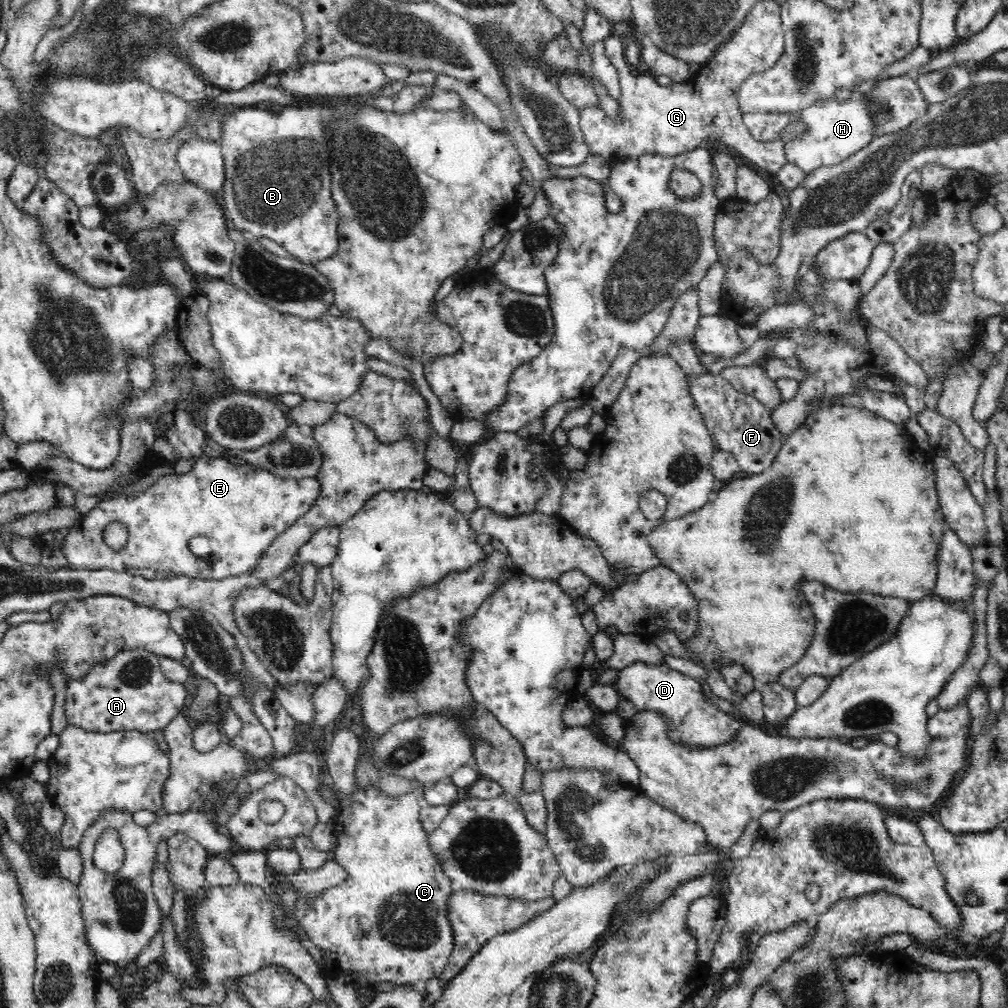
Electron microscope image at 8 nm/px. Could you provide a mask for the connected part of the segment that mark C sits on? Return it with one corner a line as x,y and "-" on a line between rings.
372,784
364,790
356,792
353,796
352,805
344,805
337,808
337,819
334,825
337,845
335,846
335,861
346,870
345,879
336,886
324,889
316,898
307,900
300,894
297,894
295,905
295,920
299,928
304,930
309,938
322,952
325,962
325,968
322,971
325,978
342,980
346,984
354,985
354,988
372,989
377,982
394,982
397,985
416,985
422,986
430,978
436,978
445,970
450,960
454,948
454,935
450,921
447,917
447,898
453,890
448,875
444,873
440,861
432,853
429,843
429,835
424,831
419,812
421,806
419,803
418,792
413,791
400,795
398,798
390,798
380,793
378,787

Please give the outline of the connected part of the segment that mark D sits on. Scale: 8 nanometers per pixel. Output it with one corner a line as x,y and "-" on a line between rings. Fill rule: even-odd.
664,660
658,666
633,662
632,665
619,670
617,681
614,682
616,691
622,699
632,702
637,713
642,710
654,710
663,714
669,722
669,737
672,741
686,743
692,747
718,746
736,737
746,721
712,705
706,700
701,685
692,677
670,668

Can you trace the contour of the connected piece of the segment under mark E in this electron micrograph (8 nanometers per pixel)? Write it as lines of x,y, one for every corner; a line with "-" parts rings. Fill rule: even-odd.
206,453
198,457
191,470
185,474
164,475
143,492
100,501
88,514
64,532
65,537
60,549
66,556
66,568
72,570
108,569
122,572
128,568
150,568
158,572
172,572
174,576
222,580
251,571
263,557
263,552
312,508
320,492
321,483
316,478
282,478
248,462
-
114,521
124,523
129,532
126,546
120,552
110,549
102,539
104,528
-
194,536
206,536
210,540
212,545
210,558
200,558
192,554
188,542

